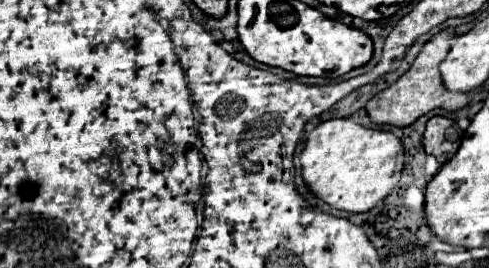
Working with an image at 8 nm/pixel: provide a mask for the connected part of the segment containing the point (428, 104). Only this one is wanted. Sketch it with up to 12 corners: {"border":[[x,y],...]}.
{"border":[[451,35],[427,41],[411,69],[367,103],[375,125],[409,127],[433,109],[459,111],[467,93],[439,81]]}

